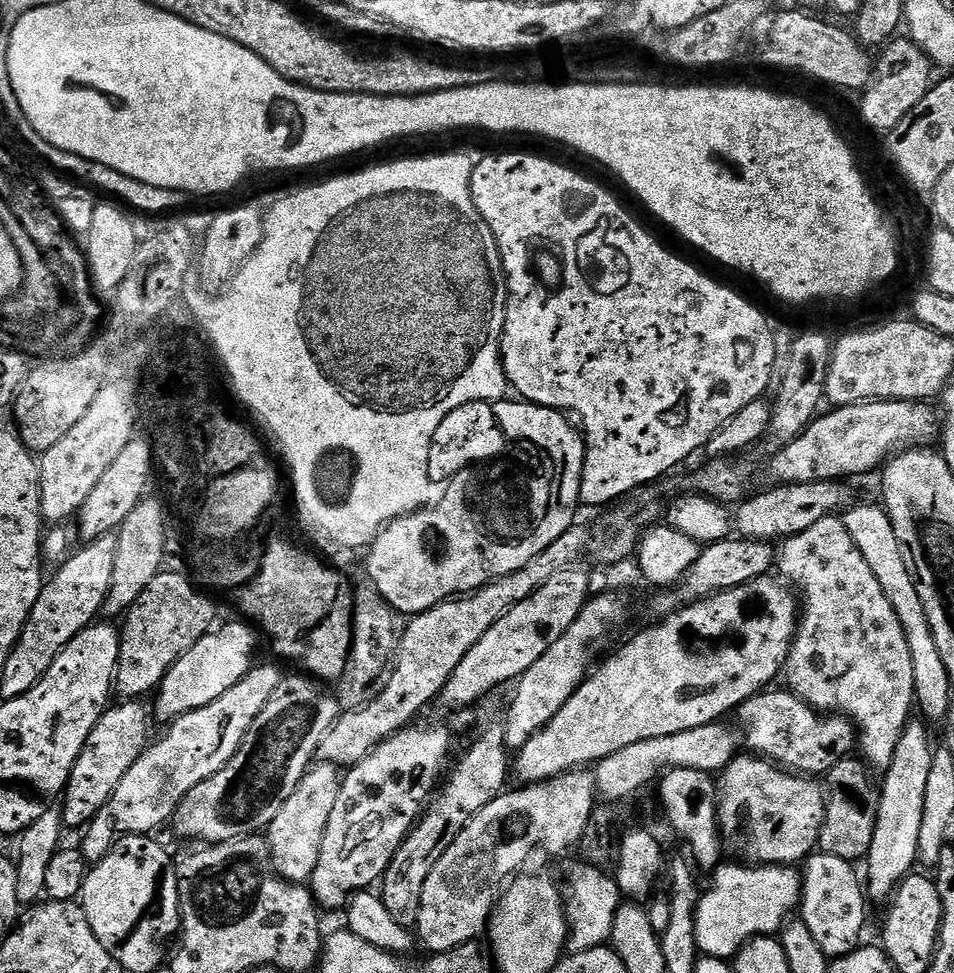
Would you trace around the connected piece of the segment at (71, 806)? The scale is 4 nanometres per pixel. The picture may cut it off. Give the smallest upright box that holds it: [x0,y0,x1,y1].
[62,699,154,830]

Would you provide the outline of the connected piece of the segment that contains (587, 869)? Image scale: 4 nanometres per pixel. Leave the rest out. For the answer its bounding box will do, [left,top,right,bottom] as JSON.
[566,862,622,953]

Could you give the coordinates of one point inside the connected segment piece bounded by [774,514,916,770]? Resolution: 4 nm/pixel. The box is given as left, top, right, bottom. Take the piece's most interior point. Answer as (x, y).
(849, 656)

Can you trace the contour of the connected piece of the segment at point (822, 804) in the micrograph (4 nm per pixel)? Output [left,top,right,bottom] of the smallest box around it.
[718,754,828,866]

